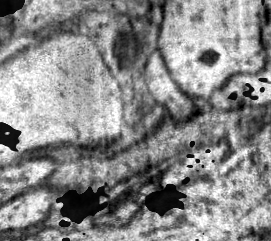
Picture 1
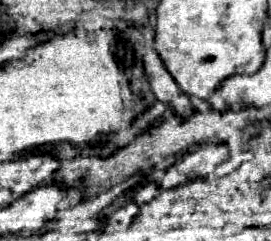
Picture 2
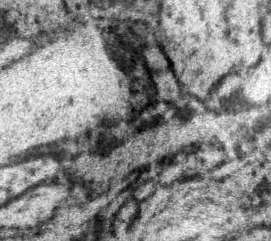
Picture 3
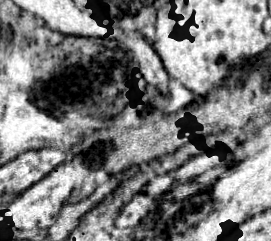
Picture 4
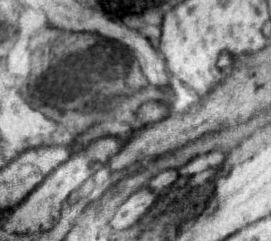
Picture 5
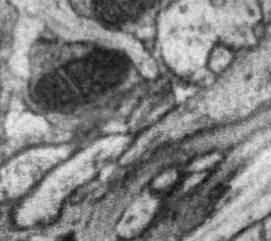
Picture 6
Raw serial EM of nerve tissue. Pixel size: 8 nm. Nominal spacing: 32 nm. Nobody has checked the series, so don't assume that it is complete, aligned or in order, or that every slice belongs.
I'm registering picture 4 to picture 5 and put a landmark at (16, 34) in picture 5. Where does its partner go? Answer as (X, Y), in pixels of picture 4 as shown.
(12, 37)

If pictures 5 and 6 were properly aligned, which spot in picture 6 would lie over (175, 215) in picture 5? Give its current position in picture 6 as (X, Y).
(174, 223)

